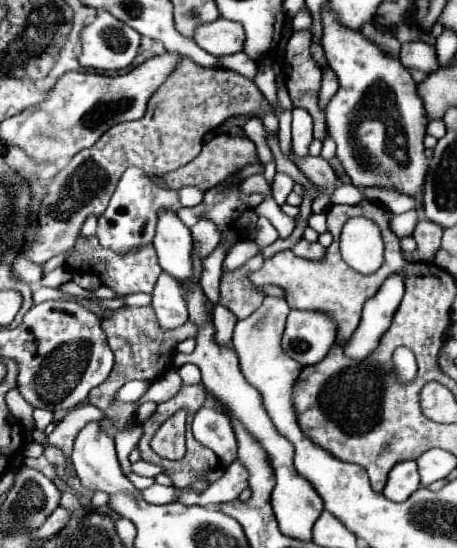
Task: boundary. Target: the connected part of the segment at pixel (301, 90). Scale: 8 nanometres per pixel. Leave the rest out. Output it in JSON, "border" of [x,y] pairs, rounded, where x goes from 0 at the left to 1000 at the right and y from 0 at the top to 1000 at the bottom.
{"border":[[[641,57],[624,89],[624,155],[646,195],[676,203],[685,214],[685,246],[707,257],[711,250],[711,210],[694,195],[702,122],[681,104],[681,60]]]}

